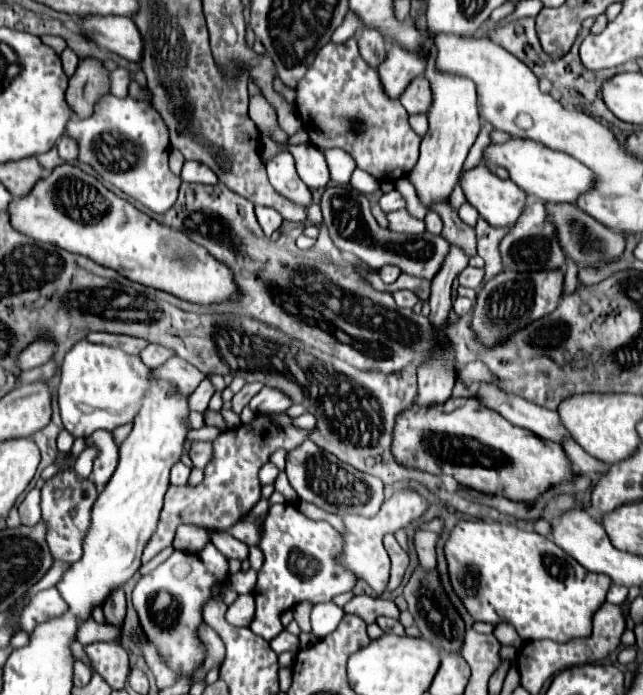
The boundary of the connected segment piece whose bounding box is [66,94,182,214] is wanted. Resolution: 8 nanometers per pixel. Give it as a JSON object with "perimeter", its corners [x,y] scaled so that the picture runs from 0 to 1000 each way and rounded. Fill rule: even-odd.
{"perimeter":[[[171,135],[149,150],[140,170],[112,170],[103,181],[103,193],[121,201],[124,233],[140,236],[162,259],[236,305],[252,308],[274,291],[283,259],[261,242],[261,184],[227,141],[180,141]]]}

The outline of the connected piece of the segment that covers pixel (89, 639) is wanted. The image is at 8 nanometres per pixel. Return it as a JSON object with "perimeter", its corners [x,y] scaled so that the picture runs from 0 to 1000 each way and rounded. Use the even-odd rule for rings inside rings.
{"perimeter":[[[143,889],[137,895],[128,895],[124,898],[124,906],[121,906],[121,924],[128,924],[131,929],[134,927],[143,927],[143,924],[174,924],[187,915],[187,906],[177,904],[177,901],[168,901],[168,898],[149,898]]]}

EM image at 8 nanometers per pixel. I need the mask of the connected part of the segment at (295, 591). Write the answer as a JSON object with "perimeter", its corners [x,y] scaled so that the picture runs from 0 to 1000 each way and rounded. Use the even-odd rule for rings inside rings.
{"perimeter":[[[426,725],[420,728],[401,788],[411,797],[411,812],[401,823],[398,837],[398,883],[389,895],[389,906],[411,921],[429,918],[439,909],[435,883],[442,878],[457,875],[467,866],[513,866],[519,858],[532,852],[544,852],[554,840],[554,829],[547,820],[532,814],[526,803],[535,791],[535,774],[504,748],[476,745],[454,725]]]}

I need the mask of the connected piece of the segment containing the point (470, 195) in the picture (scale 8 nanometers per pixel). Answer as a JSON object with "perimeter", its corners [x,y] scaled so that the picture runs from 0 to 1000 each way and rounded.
{"perimeter":[[[750,236],[731,242],[731,245],[725,245],[719,250],[715,268],[719,268],[719,276],[725,282],[725,291],[731,291],[747,305],[747,311],[756,319],[762,319],[765,325],[778,325],[778,328],[799,325],[802,314],[812,308],[812,302],[818,296],[818,279],[815,279],[815,273],[809,273],[796,259],[774,256],[768,247],[762,247]]]}

